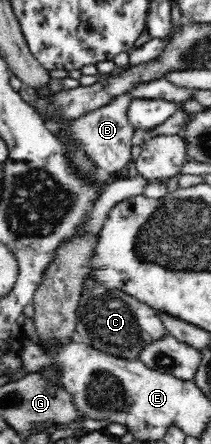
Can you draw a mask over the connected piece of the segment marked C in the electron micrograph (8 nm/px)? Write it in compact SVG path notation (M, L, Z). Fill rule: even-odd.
M106 283L90 284L90 288L82 287L76 315L75 340L88 343L102 352L133 361L138 358L140 349L156 337L165 335L160 319L156 316L154 308L146 302L128 294L120 287L112 287Z

